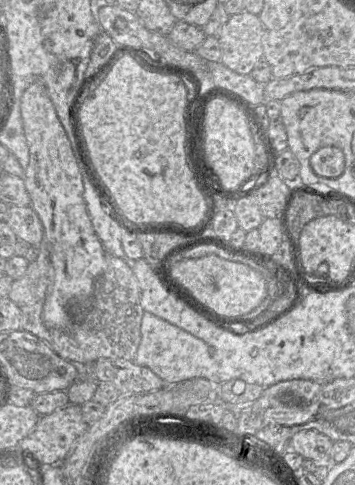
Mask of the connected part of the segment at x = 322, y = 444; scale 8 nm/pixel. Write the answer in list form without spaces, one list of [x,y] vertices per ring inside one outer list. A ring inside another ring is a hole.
[[[303,430],[288,441],[288,452],[295,452],[318,465],[331,466],[333,442],[316,430]]]

